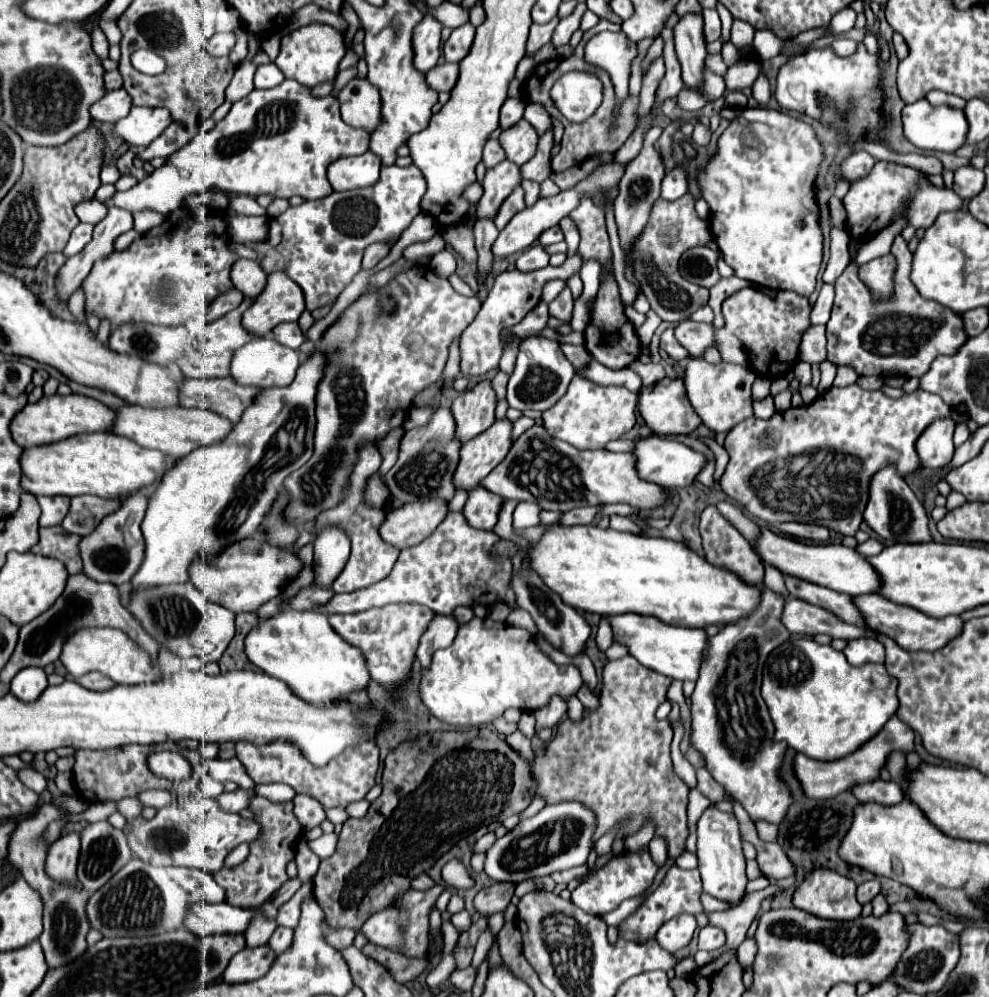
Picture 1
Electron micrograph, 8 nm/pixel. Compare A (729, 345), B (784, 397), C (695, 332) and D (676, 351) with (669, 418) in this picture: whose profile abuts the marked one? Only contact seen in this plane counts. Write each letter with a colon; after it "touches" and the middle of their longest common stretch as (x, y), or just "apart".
A: apart
B: apart
C: apart
D: apart

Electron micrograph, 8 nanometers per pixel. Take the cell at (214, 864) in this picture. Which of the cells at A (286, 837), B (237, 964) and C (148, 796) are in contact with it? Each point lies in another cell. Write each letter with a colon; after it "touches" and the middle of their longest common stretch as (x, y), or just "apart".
A: touches (261, 829)
B: apart
C: touches (169, 802)

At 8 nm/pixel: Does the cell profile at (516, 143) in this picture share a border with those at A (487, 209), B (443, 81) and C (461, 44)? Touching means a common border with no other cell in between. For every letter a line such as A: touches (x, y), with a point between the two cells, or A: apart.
A: touches (512, 162)
B: apart
C: apart

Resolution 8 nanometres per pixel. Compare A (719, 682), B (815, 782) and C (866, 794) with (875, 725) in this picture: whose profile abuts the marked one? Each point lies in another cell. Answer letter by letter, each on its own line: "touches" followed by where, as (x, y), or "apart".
A: touches (763, 698)
B: touches (852, 751)
C: apart

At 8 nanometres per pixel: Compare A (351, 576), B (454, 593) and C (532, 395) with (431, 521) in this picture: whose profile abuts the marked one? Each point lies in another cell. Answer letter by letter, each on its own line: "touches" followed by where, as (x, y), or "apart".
A: touches (381, 536)
B: touches (427, 536)
C: apart

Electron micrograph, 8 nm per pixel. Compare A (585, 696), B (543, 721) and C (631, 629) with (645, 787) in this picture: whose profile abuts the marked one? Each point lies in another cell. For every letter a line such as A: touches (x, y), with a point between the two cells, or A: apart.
A: touches (598, 705)
B: touches (558, 723)
C: touches (649, 668)

